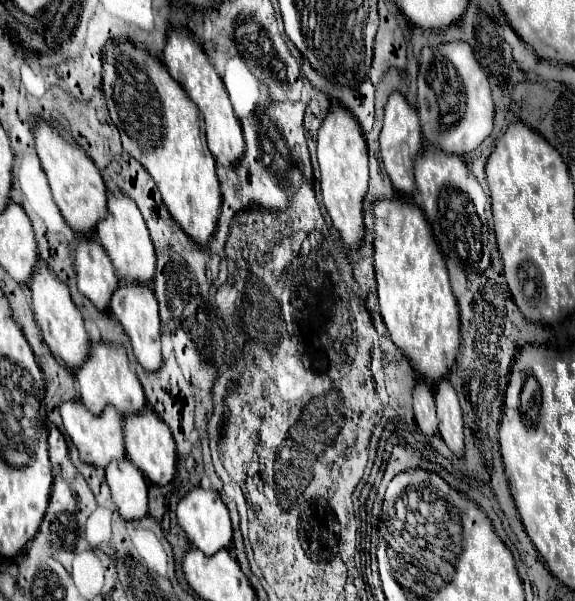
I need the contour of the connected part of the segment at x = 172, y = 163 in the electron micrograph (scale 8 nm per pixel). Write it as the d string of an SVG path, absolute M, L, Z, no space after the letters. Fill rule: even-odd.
M111 42L105 50L103 70L107 108L121 132L125 152L151 174L165 208L181 230L195 244L207 248L217 226L221 192L215 160L207 148L197 106L185 98L185 90L169 78L169 72L157 58L135 48L131 42Z

